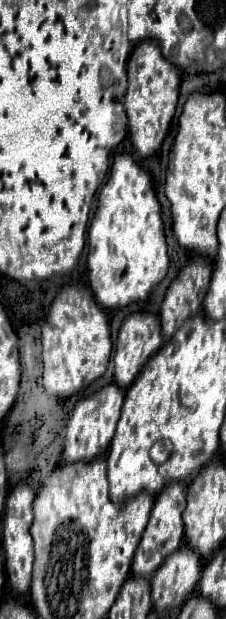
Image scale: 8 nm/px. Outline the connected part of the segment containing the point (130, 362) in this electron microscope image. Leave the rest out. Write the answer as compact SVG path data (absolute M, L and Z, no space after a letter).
M137 311L123 319L115 347L115 383L127 389L143 369L145 361L163 343L159 319L153 313Z

